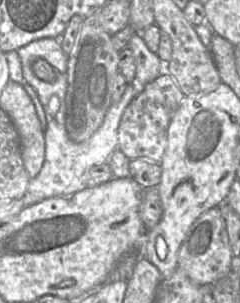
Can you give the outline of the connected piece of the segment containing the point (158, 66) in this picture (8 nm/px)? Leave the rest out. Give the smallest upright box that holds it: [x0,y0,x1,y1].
[129,33,165,87]

